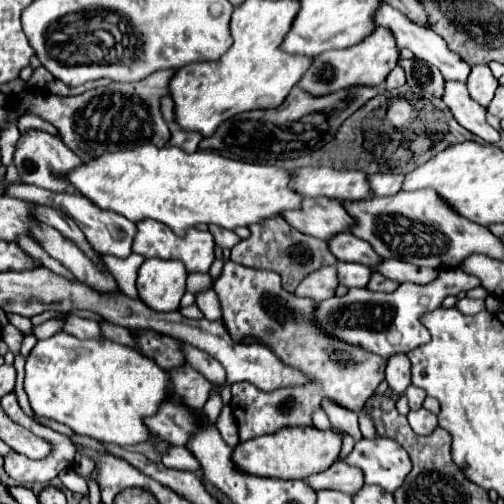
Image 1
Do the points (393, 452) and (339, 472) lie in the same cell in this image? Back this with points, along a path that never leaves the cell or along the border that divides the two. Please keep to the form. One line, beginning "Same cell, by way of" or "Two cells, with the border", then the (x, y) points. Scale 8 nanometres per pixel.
Two cells, with the border (345, 460), (345, 462), (348, 465), (356, 466), (358, 469), (361, 469), (364, 472), (365, 484)

